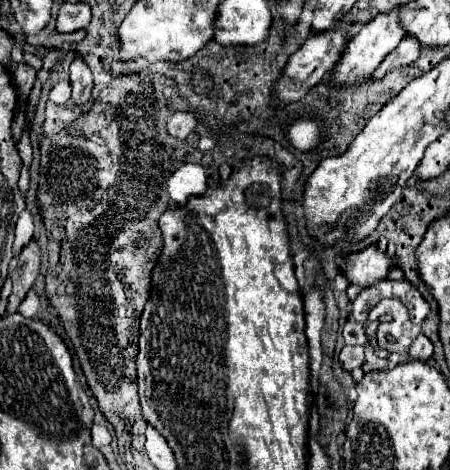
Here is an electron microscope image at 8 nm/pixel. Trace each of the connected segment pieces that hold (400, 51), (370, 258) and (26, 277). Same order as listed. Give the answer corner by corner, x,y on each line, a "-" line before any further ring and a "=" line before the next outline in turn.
405,36
405,38
401,40
401,44
399,44
391,54
385,56
385,60
379,64
379,68
375,68
373,80
379,82
379,80
383,80
389,72
393,72
393,70
397,70
397,68
401,68
401,66
413,64
413,62
419,58
419,54
421,54
419,42
413,40
413,38
409,38
409,36
=
369,246
363,252
349,254
345,258
343,274
351,284
361,284
363,288
367,288
379,280
385,280
391,268
393,268
393,260
377,246
=
29,242
29,246
25,246
23,252
15,258
15,262
13,262
15,270
9,270
9,276
13,282
13,292
7,300
5,316
17,312
19,304
23,302
23,298
31,290
35,278
39,276
39,266
41,266
41,250
35,242

